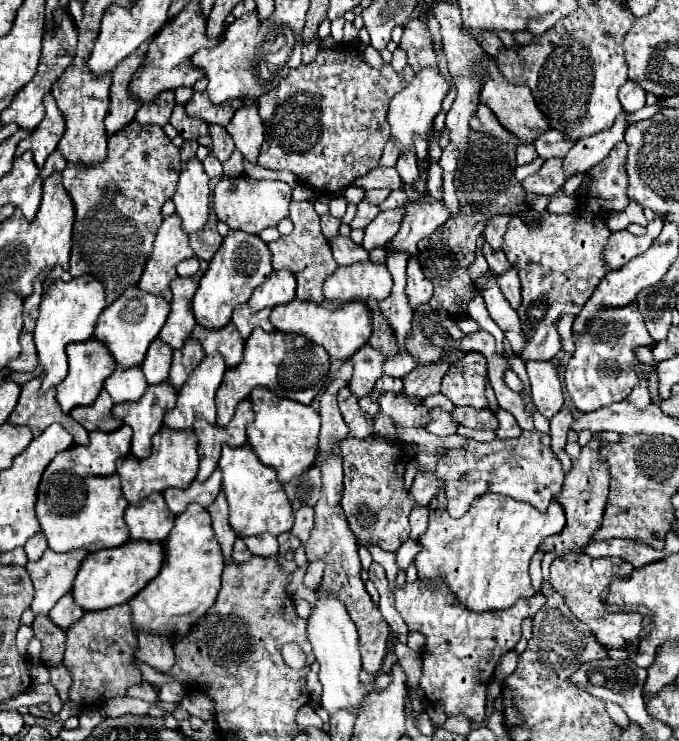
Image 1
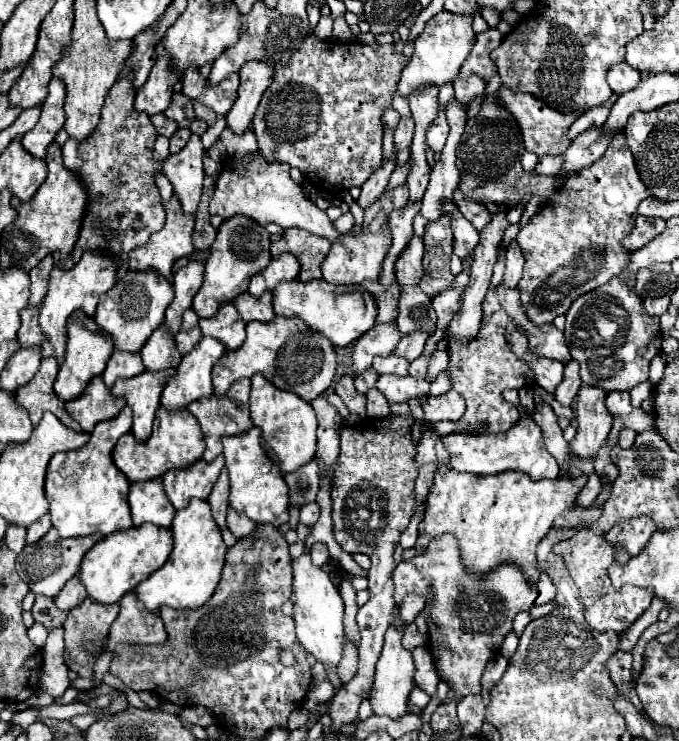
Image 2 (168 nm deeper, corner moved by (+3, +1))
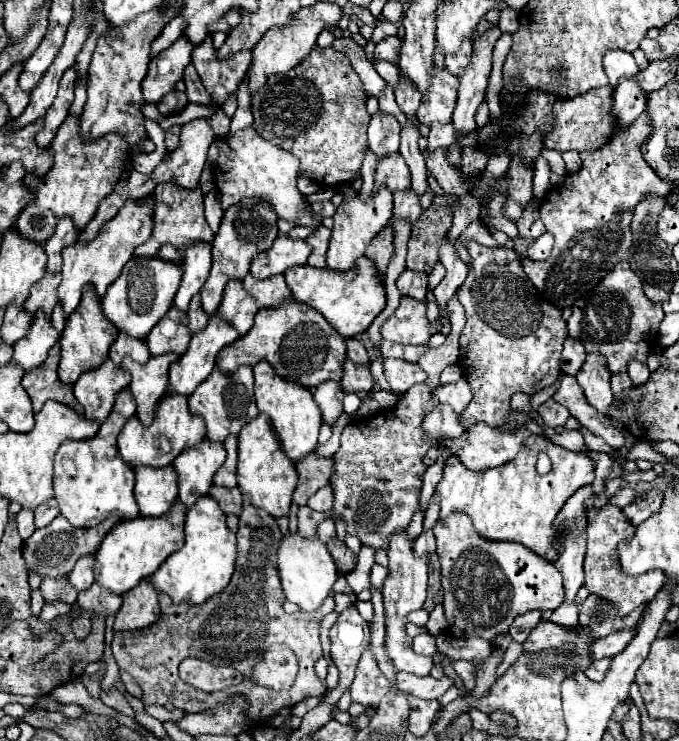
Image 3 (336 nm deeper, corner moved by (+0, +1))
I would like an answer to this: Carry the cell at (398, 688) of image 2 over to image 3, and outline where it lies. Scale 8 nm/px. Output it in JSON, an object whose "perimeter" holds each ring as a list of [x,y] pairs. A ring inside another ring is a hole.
{"perimeter":[[[399,530],[391,536],[389,548],[389,574],[383,584],[383,602],[385,602],[385,624],[387,624],[387,636],[385,636],[385,648],[389,656],[393,658],[395,670],[405,670],[415,676],[429,676],[429,670],[433,666],[433,658],[419,656],[413,652],[413,640],[405,634],[405,616],[413,610],[423,608],[425,592],[427,592],[427,556],[419,558],[413,554],[413,540],[407,536],[407,530]]]}

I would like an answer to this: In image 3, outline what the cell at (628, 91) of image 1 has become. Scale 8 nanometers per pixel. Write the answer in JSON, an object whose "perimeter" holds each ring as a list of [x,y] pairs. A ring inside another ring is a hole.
{"perimeter":[[[607,50],[607,56],[603,56],[603,68],[605,68],[605,74],[609,76],[611,86],[615,86],[621,76],[639,74],[639,66],[635,58],[623,50]]]}

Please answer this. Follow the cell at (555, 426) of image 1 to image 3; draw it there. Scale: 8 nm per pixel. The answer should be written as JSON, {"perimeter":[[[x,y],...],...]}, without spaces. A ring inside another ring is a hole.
{"perimeter":[[[567,338],[563,354],[561,354],[561,372],[575,376],[579,372],[579,368],[583,366],[585,356],[587,356],[587,352],[585,352],[583,344],[575,338]]]}

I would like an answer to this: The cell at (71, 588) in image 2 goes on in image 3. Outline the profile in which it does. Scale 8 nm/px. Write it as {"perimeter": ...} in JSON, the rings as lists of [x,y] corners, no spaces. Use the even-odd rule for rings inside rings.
{"perimeter":[[[87,554],[83,558],[77,560],[75,568],[69,574],[71,584],[77,590],[87,590],[93,582],[95,582],[95,574],[93,574],[93,564],[95,564],[95,554]]]}

